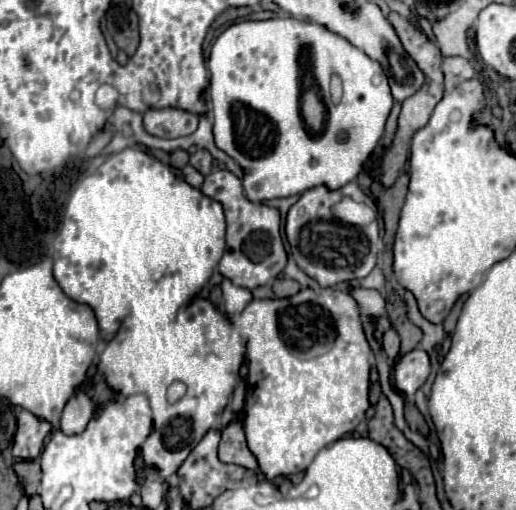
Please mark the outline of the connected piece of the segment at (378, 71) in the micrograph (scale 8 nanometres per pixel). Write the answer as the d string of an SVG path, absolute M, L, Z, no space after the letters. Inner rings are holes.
M274 18L274 20L262 20L262 22L246 20L246 22L238 22L234 26L230 26L226 32L222 32L218 36L218 40L212 46L210 58L208 58L208 70L210 70L210 76L212 76L212 80L210 80L210 100L212 100L212 112L214 112L214 140L216 140L216 146L220 150L224 150L228 156L232 156L242 166L242 170L244 170L244 182L242 184L244 184L248 200L252 200L252 202L296 196L296 194L302 194L304 190L310 190L314 186L326 186L328 190L340 190L342 186L352 182L360 174L360 170L364 168L368 158L374 154L374 150L378 148L380 138L384 134L388 114L390 114L392 104L394 104L394 98L392 98L390 86L388 86L388 78L386 78L382 66L378 66L378 62L374 62L370 56L366 56L356 46L350 46L350 42L346 42L346 38L326 30L320 24L314 24L314 22L308 22L308 20L298 20L298 18ZM304 70L312 72L312 76L316 78L316 84L318 84L318 94L322 96L322 102L328 106L324 130L322 130L322 134L314 134L314 136L306 128L306 124L302 120L302 112L300 112L300 84L298 84L298 80L302 78ZM334 74L342 80L342 86L344 86L344 96L342 96L342 102L338 106L334 106L330 102L330 78Z

